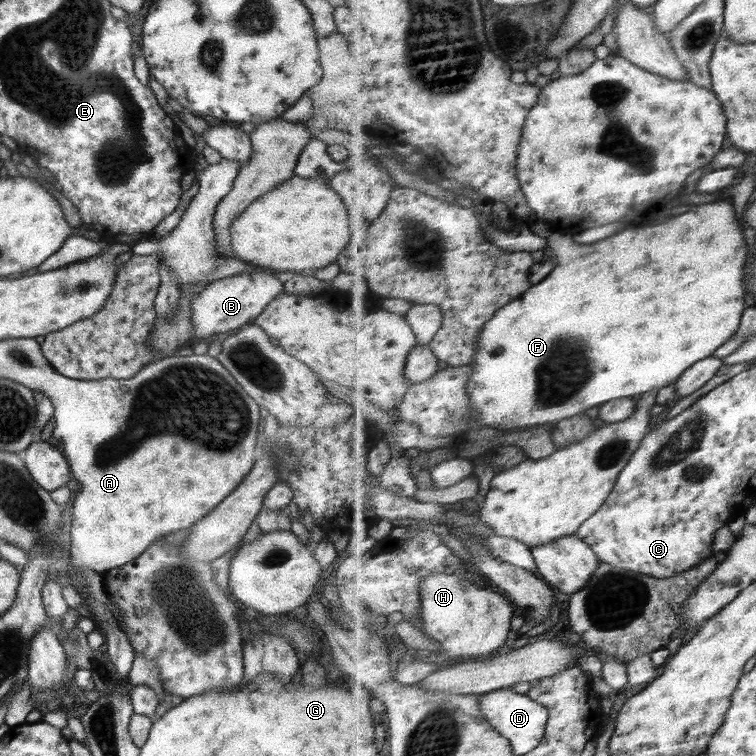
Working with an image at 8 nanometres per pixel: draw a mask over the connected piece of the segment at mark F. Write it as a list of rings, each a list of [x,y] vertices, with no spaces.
[[[698,202],[698,207],[688,214],[682,214],[666,224],[646,226],[646,228],[632,228],[624,230],[612,238],[606,238],[598,244],[582,244],[574,242],[572,236],[550,236],[549,247],[556,254],[559,262],[556,269],[550,273],[546,280],[534,285],[530,292],[523,294],[516,301],[504,306],[496,313],[496,317],[486,323],[485,330],[481,333],[481,348],[478,356],[474,357],[471,366],[474,366],[473,380],[470,381],[470,398],[474,404],[474,418],[470,424],[475,426],[492,426],[502,431],[530,428],[530,426],[549,425],[559,423],[565,419],[577,417],[579,414],[604,405],[619,398],[628,398],[636,394],[644,394],[654,389],[676,384],[686,370],[693,368],[698,361],[714,356],[716,351],[726,342],[737,337],[741,330],[742,319],[746,312],[747,283],[744,282],[744,266],[750,252],[748,241],[744,238],[745,231],[736,215],[733,202]]]

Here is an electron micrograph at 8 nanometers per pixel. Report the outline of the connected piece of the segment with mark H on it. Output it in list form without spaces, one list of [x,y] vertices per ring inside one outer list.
[[[432,574],[422,585],[422,600],[423,623],[420,630],[440,642],[449,656],[488,656],[502,648],[510,638],[516,607],[501,590],[476,586],[474,582],[458,578],[456,574]]]

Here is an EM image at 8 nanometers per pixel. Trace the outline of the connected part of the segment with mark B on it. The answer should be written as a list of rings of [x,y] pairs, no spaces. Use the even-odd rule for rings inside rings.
[[[270,272],[240,274],[209,282],[190,303],[193,336],[206,339],[214,334],[222,336],[226,332],[237,332],[242,326],[249,326],[283,290],[283,282]]]

